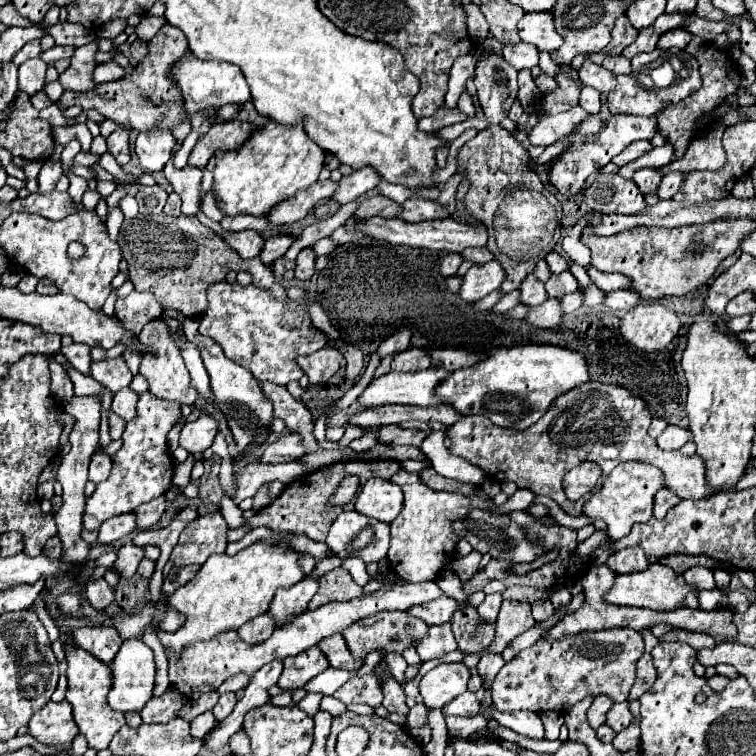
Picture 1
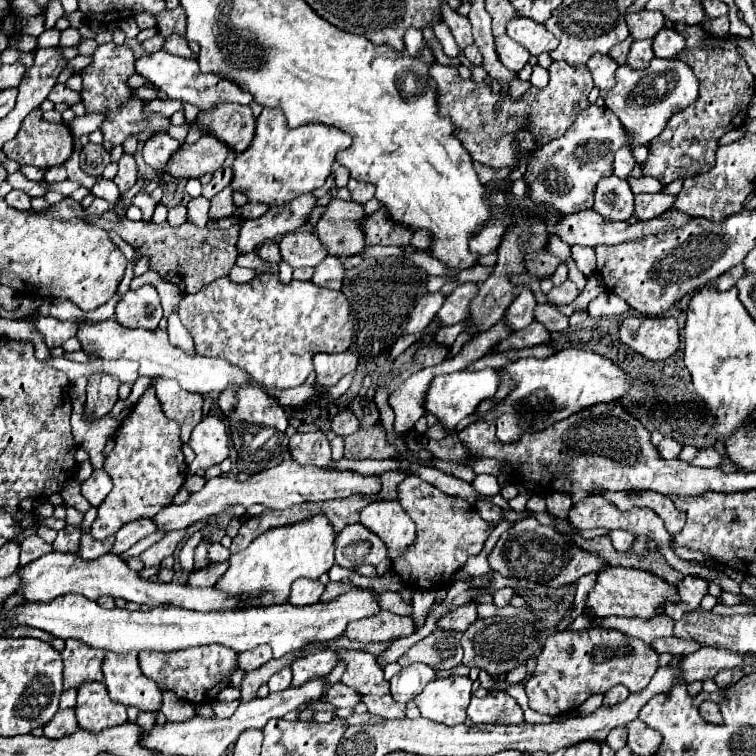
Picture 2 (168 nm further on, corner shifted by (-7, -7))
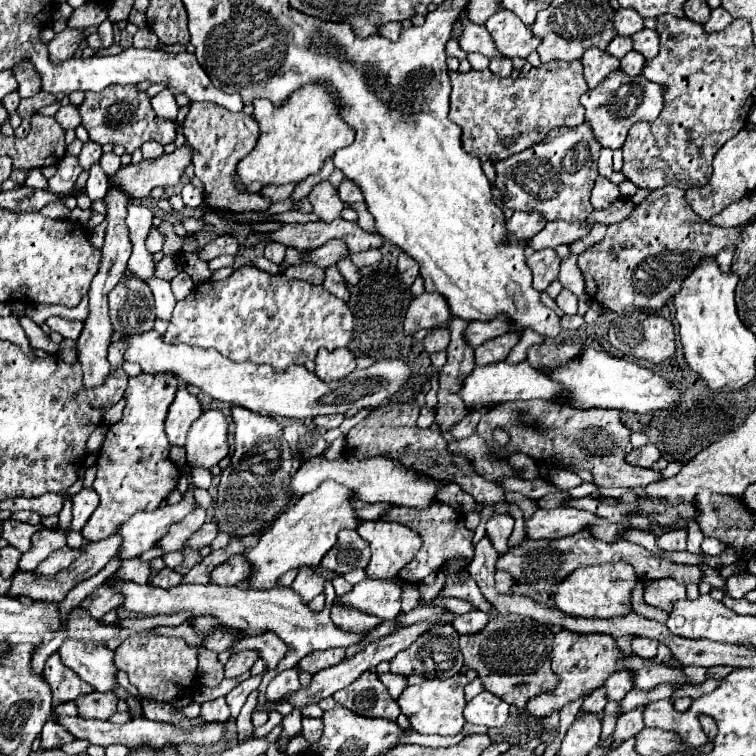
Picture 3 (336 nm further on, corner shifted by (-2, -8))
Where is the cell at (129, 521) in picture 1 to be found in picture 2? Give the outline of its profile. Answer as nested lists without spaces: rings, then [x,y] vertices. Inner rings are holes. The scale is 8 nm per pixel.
[[[85,533],[85,535],[81,535],[81,543],[79,543],[77,557],[85,559],[85,561],[95,559],[95,557],[101,557],[103,553],[109,553],[109,547],[111,545],[113,545],[113,537],[103,539],[103,541],[97,541],[89,533]]]

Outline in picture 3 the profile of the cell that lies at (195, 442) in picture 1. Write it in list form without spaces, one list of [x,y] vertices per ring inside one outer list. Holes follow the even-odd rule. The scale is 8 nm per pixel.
[[[208,410],[204,412],[188,430],[186,454],[188,466],[212,468],[228,454],[228,422],[222,412]]]

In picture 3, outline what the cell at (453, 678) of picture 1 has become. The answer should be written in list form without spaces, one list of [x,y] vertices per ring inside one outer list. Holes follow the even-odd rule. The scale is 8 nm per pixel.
[[[458,672],[456,676],[448,680],[424,680],[422,684],[408,686],[400,698],[398,706],[402,708],[402,714],[410,718],[410,726],[420,732],[420,734],[442,734],[442,736],[454,736],[462,730],[464,726],[464,686],[466,686],[466,676]]]

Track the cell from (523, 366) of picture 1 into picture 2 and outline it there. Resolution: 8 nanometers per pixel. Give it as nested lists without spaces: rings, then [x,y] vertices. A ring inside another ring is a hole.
[[[573,347],[563,349],[547,359],[529,357],[513,361],[499,373],[509,373],[517,381],[517,387],[499,405],[495,405],[493,401],[481,403],[475,415],[477,419],[497,421],[497,439],[501,443],[515,443],[525,431],[545,429],[547,425],[553,425],[597,403],[617,403],[629,393],[633,383],[633,379],[607,357],[595,351]]]

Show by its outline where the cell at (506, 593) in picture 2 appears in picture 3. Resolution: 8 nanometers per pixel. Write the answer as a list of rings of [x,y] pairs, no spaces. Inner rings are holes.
[[[496,570],[496,590],[498,592],[510,592],[510,586],[512,586],[512,576],[508,572]]]

